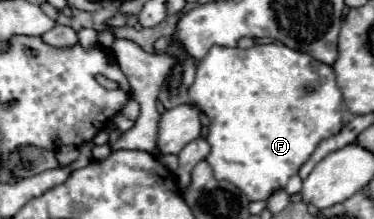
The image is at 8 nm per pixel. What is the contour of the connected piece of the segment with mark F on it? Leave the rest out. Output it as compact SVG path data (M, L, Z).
M283 43L253 45L249 49L215 45L209 49L207 57L197 63L195 81L187 91L191 103L211 121L205 137L211 145L211 153L205 161L219 181L231 181L247 193L249 201L265 201L271 193L285 189L287 179L297 175L299 167L311 157L319 141L339 133L343 127L343 95L335 83L333 69Z

